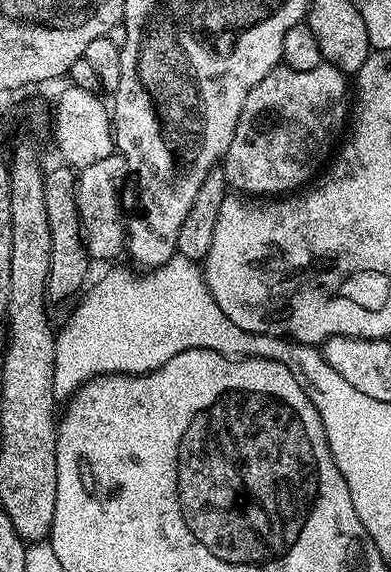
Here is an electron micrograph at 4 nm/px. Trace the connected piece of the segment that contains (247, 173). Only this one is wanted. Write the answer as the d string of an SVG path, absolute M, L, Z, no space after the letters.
M325 61L316 69L303 71L285 65L273 67L268 77L264 77L264 81L260 81L260 85L256 85L248 93L248 101L244 101L244 109L240 109L240 121L236 121L232 145L226 150L220 164L227 184L235 192L250 197L278 197L305 188L311 182L309 179L323 170L339 142L338 134L341 133L342 126L345 123L347 126L346 83L347 76Z

